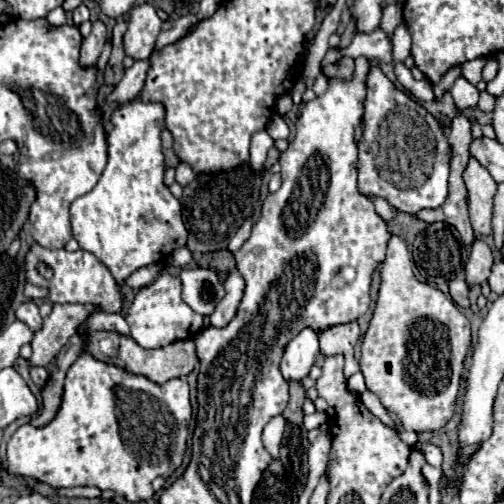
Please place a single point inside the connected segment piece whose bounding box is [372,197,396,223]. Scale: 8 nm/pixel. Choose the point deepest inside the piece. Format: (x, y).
(383, 209)

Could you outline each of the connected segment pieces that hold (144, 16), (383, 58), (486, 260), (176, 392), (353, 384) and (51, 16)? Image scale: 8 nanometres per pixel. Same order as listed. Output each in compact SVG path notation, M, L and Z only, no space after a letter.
M148 3L132 9L128 19L128 31L124 35L124 49L132 59L148 59L152 55L158 33L162 31L162 19Z
M376 29L370 35L356 35L352 39L350 45L346 47L338 47L340 49L340 57L368 57L370 63L382 65L382 63L392 63L392 35L388 35L382 29Z
M476 239L470 251L470 259L466 263L466 281L468 285L474 283L484 283L490 275L490 267L492 267L494 259L492 259L492 251L490 247L484 243L484 239Z
M82 353L66 373L62 405L54 419L44 427L26 423L8 441L6 471L44 481L52 487L94 485L102 491L112 489L126 501L140 503L154 495L154 477L168 477L182 465L190 417L192 407L186 381L170 379L158 385L142 375L130 375L120 367L96 361L90 353Z
M361 371L355 373L347 380L347 387L354 395L360 395L367 389Z
M56 7L54 11L50 11L44 19L46 19L48 27L62 27L62 25L66 25L66 13L60 7Z

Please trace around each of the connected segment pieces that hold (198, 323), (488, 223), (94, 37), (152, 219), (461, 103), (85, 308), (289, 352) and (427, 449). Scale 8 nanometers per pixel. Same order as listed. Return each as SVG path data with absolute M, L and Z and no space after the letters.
M168 273L158 275L150 285L142 287L134 297L126 321L130 325L130 337L144 349L158 349L172 341L192 339L204 327L202 315L192 311L180 297L180 279Z
M470 157L464 171L464 183L468 189L468 209L474 233L488 237L492 235L492 209L498 183L474 157Z
M96 21L92 25L92 33L84 39L84 43L80 47L80 65L94 67L100 53L102 53L104 43L106 43L106 27L100 21Z
M136 97L120 105L110 123L106 169L98 185L70 205L70 223L80 249L94 253L110 269L112 277L122 283L140 267L160 261L164 257L162 249L168 249L170 257L174 249L184 247L188 231L180 215L182 205L164 183L166 165L160 141L164 105L144 103Z
M458 77L454 81L450 93L460 111L466 107L476 107L476 103L478 103L478 89L474 85L470 85L468 81L464 81L464 77Z
M56 303L52 312L43 319L42 329L38 329L32 337L30 365L46 367L92 311L98 311L98 307L92 303Z
M302 329L288 345L282 357L282 375L286 381L302 381L314 367L320 355L318 335L312 329Z
M424 445L424 457L432 467L440 467L442 465L442 451L436 445Z

